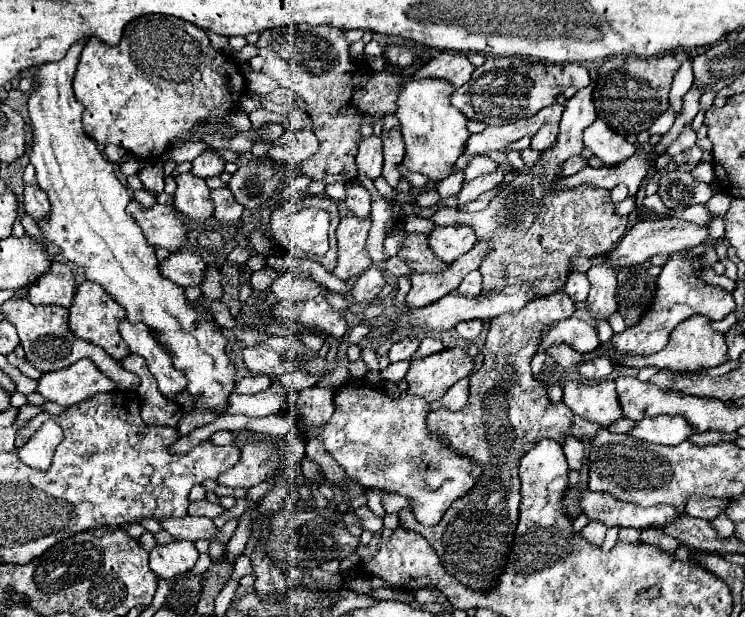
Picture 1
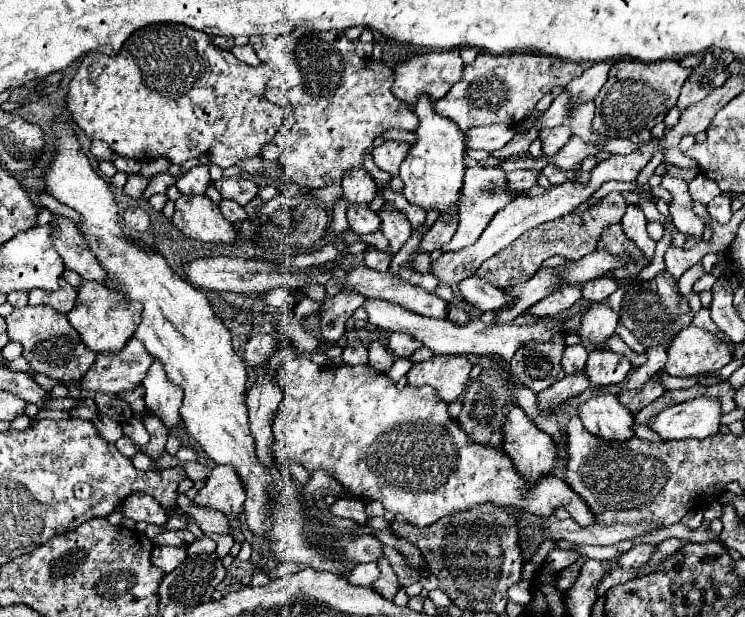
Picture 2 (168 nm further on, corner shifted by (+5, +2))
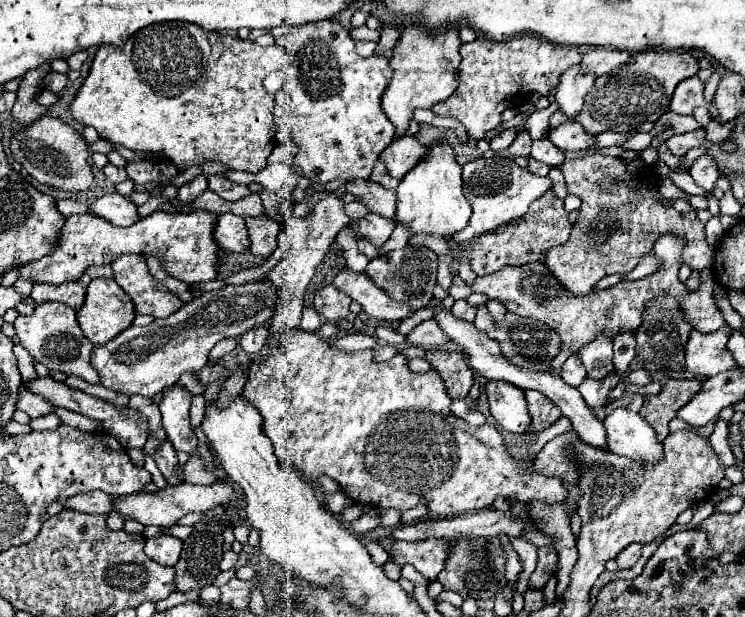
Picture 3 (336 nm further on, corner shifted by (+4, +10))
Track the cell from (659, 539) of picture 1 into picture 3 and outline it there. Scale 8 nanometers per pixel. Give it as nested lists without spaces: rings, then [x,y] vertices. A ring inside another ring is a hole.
[[[635,542],[633,546],[627,546],[619,556],[617,556],[617,564],[619,568],[633,568],[637,564],[637,560],[641,558],[641,550],[643,550],[643,544]]]

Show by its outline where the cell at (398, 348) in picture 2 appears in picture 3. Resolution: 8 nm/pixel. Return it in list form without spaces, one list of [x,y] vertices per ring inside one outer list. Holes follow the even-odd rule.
[[[425,320],[419,326],[415,326],[407,336],[405,342],[411,346],[421,346],[421,348],[435,348],[447,342],[447,336],[441,332],[435,320]]]

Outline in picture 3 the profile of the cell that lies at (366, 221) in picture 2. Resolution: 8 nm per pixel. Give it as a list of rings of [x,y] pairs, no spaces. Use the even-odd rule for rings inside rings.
[[[369,212],[357,222],[357,228],[359,228],[359,236],[365,236],[375,246],[383,246],[395,228],[395,222],[391,222],[385,216]]]

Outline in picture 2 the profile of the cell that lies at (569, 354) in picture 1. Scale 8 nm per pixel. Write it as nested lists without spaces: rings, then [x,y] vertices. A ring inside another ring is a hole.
[[[578,344],[578,346],[570,346],[564,350],[564,358],[562,358],[562,370],[566,374],[576,374],[586,366],[588,360],[588,350]]]

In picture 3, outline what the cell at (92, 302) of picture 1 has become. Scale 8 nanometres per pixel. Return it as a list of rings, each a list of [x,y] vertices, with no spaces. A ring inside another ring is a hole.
[[[95,278],[87,286],[87,296],[83,306],[77,310],[77,322],[83,330],[83,334],[95,344],[107,344],[113,336],[117,336],[121,330],[125,330],[135,318],[135,306],[131,298],[125,294],[125,290],[113,280],[113,278]]]

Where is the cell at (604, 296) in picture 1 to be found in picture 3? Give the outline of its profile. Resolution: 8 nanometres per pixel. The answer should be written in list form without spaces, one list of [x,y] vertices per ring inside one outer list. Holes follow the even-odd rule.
[[[597,334],[593,342],[581,346],[579,356],[587,368],[589,378],[605,378],[609,370],[613,370],[613,338],[609,338],[609,334]]]

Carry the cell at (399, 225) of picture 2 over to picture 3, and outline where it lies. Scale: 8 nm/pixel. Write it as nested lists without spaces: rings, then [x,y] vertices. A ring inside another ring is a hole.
[[[355,180],[345,186],[345,190],[353,196],[361,196],[361,202],[371,210],[377,212],[389,220],[395,220],[397,212],[397,194],[393,190],[383,188],[381,184],[375,182],[365,182],[365,180]]]

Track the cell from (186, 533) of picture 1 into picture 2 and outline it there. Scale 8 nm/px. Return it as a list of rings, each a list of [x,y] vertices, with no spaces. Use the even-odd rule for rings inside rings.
[[[136,492],[136,494],[130,494],[128,498],[124,498],[118,506],[118,512],[124,518],[130,518],[134,522],[150,522],[150,524],[158,524],[158,526],[166,524],[166,520],[168,520],[160,502],[156,502],[152,496],[144,494],[144,492]]]

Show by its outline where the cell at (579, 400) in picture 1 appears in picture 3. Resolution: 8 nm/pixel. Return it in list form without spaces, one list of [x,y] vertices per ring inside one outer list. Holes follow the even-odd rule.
[[[615,408],[605,420],[609,450],[633,460],[657,462],[661,460],[663,446],[657,442],[655,430],[635,412],[627,408]]]

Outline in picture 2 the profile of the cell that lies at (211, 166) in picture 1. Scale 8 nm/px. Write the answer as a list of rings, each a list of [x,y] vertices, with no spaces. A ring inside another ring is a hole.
[[[206,166],[192,168],[176,182],[176,188],[180,190],[180,194],[204,194],[208,186],[210,186],[210,174]]]

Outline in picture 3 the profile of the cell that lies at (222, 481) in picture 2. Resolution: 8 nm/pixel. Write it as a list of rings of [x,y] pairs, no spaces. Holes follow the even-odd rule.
[[[181,482],[177,486],[169,486],[165,490],[157,490],[153,494],[129,494],[129,496],[121,496],[115,502],[115,510],[121,512],[125,518],[133,518],[139,520],[145,526],[171,526],[177,524],[179,518],[183,518],[189,512],[207,512],[215,506],[227,504],[231,502],[235,496],[235,488],[229,482],[213,482],[209,486],[201,486],[201,484],[189,484],[189,482]]]

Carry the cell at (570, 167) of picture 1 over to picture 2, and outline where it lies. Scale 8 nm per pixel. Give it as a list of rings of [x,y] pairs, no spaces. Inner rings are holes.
[[[548,164],[548,166],[544,166],[544,176],[550,180],[550,184],[552,186],[558,186],[558,184],[564,184],[568,178],[566,178],[566,172],[564,170],[560,170],[558,166],[554,166],[554,164]]]

